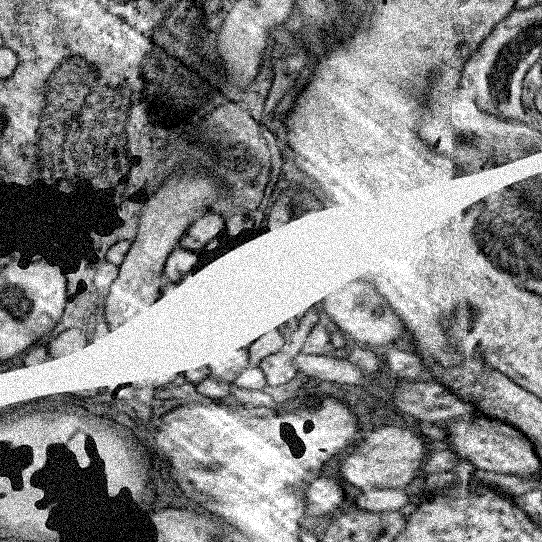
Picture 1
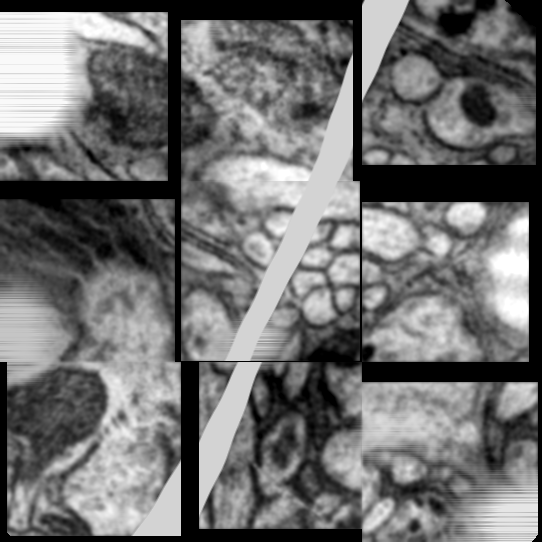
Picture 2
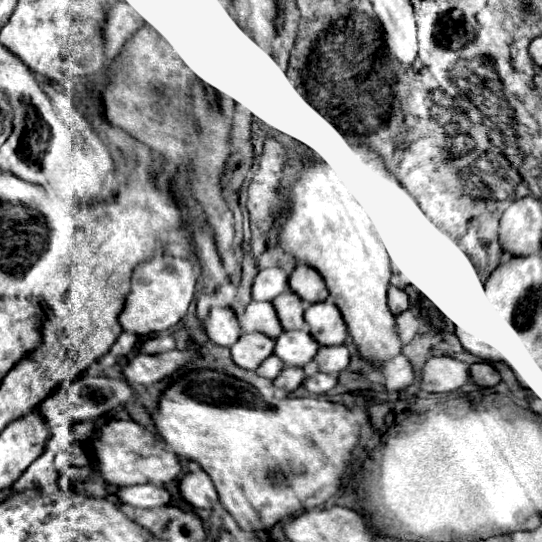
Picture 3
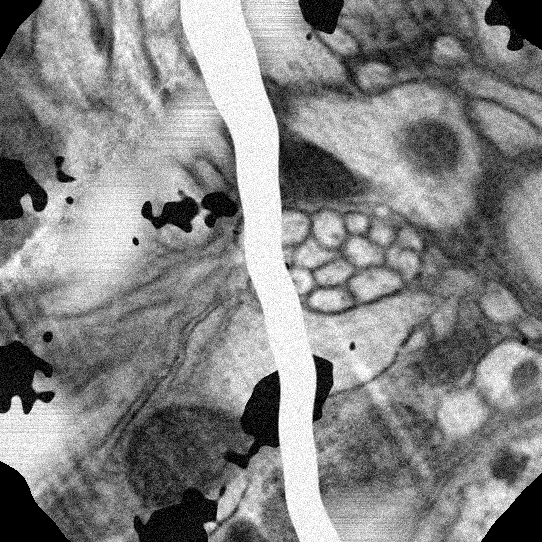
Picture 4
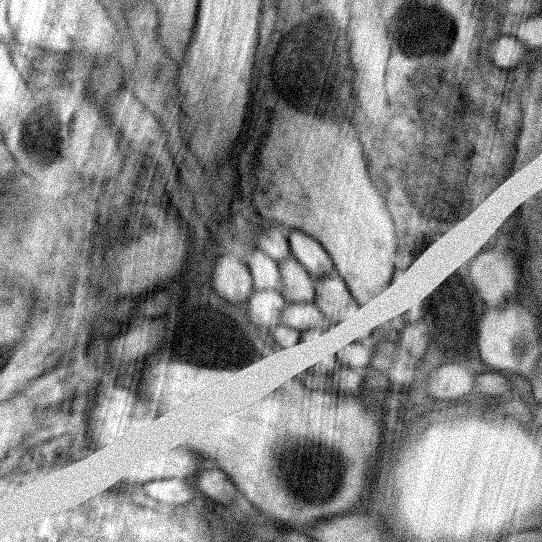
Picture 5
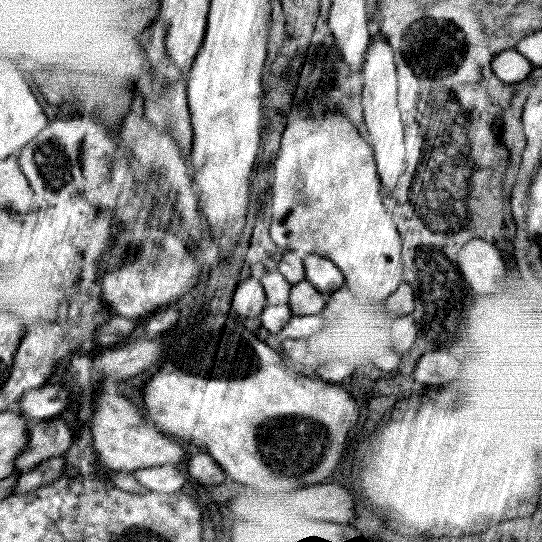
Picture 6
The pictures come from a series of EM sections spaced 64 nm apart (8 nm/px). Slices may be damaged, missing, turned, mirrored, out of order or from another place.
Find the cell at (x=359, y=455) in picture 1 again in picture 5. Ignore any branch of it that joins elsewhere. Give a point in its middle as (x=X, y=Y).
(x=121, y=427)

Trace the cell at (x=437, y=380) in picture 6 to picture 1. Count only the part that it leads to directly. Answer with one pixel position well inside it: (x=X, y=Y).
(x=71, y=346)

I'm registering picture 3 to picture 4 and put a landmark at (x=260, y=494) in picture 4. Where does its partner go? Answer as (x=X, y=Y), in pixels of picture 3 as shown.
(x=430, y=83)

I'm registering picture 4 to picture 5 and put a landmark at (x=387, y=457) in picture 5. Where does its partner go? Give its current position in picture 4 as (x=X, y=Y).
(x=486, y=204)

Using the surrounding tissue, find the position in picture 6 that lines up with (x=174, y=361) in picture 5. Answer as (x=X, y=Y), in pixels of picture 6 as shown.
(x=182, y=374)

